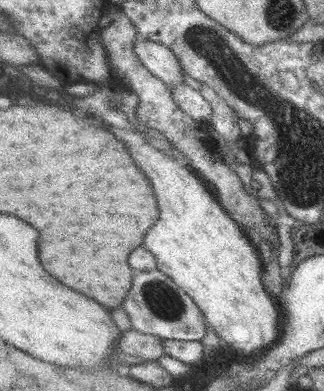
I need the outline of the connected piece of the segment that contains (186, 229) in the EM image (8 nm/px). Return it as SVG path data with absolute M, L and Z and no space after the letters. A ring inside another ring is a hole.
M140 139L142 145L130 147L130 157L136 167L150 179L154 195L158 201L160 217L144 235L144 247L156 257L157 269L173 279L199 306L214 333L224 340L241 359L254 357L274 345L282 330L282 312L274 296L262 285L260 277L264 263L257 245L242 226L216 201L216 197L206 190L206 185L172 156L154 148L150 142Z

